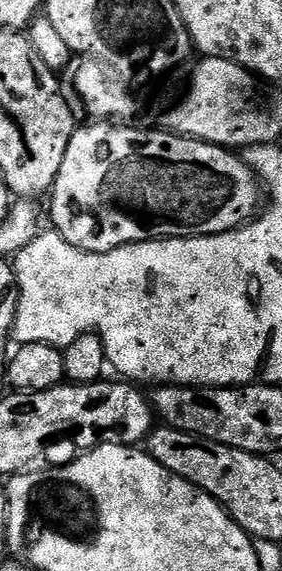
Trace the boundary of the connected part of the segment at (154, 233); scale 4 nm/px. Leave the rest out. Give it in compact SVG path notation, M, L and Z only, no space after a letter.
M93 120L88 124L73 134L51 191L52 229L75 248L106 254L132 242L222 234L238 230L262 209L263 183L244 157L237 155L236 158L232 149L164 128L144 130L141 126L118 124L113 120Z

